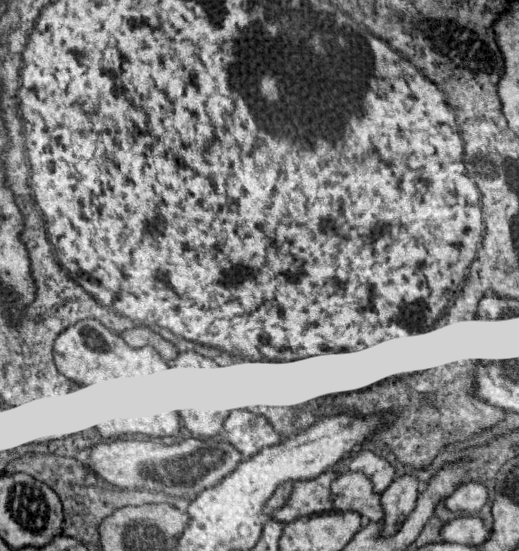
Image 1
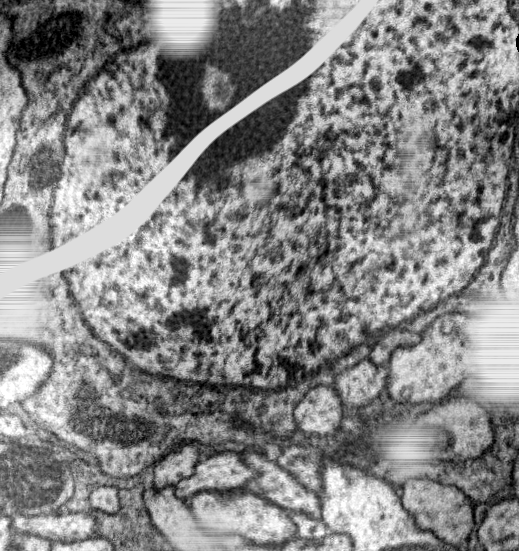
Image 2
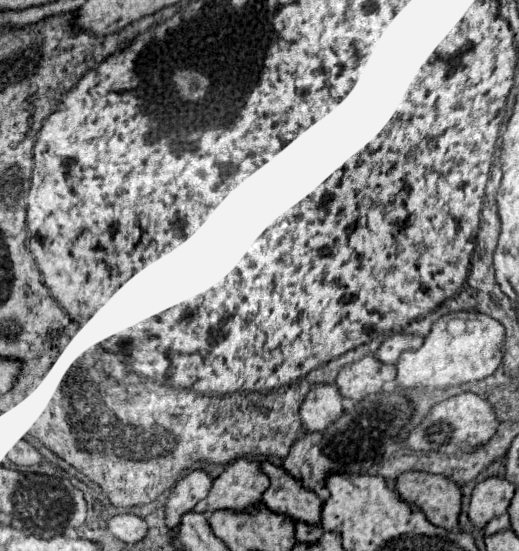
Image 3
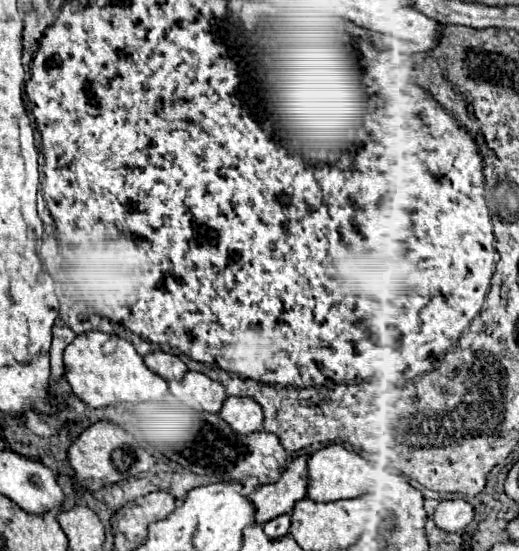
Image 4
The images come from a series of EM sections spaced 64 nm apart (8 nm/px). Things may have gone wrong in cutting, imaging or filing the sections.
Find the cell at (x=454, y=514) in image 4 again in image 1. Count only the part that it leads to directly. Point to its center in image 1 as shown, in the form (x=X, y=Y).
(x=472, y=497)

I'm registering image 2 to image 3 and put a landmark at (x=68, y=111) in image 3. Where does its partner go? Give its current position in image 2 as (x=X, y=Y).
(x=95, y=98)

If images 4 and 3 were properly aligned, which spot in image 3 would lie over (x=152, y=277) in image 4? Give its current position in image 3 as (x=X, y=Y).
(x=398, y=259)

